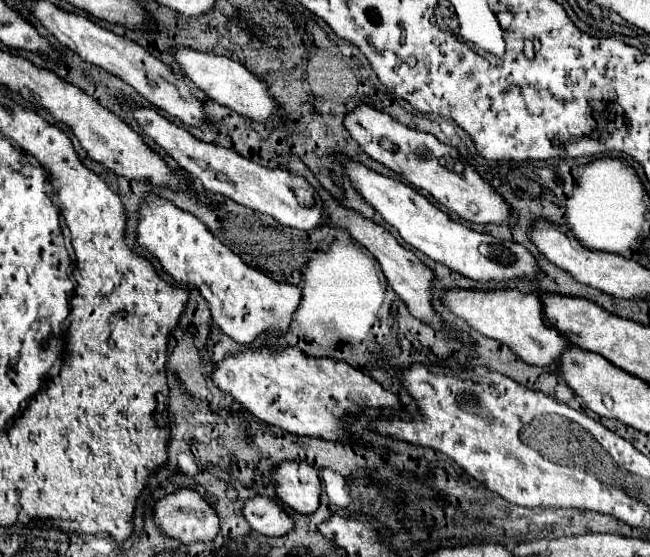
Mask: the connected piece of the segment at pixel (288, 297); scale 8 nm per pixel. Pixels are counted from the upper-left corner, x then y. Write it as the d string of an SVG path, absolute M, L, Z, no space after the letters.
M151 195L141 209L137 243L155 255L177 283L195 285L207 299L215 325L237 343L253 343L263 331L287 333L291 315L301 301L301 289L249 267L191 213Z

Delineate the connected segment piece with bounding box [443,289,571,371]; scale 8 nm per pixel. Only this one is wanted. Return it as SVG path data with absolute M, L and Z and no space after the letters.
M453 289L447 291L443 297L443 305L447 305L455 315L463 317L469 327L475 331L493 337L507 347L515 351L517 357L521 357L525 363L539 365L543 369L557 371L559 355L571 347L569 339L565 339L557 329L549 327L545 323L545 313L541 299L537 295L527 295L521 291L465 291L465 289Z

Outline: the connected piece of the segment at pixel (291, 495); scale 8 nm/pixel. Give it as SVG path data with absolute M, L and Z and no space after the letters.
M287 461L271 471L271 479L277 483L275 497L295 509L297 513L311 515L319 507L321 479L309 463Z

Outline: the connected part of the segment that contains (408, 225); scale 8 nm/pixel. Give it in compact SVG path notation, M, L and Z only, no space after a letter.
M337 155L337 161L343 165L345 173L349 175L355 189L383 215L383 219L393 225L399 235L417 251L425 253L429 259L447 265L451 271L457 271L473 281L487 283L487 281L507 281L507 279L533 279L539 275L539 265L533 253L515 241L497 239L487 233L477 233L457 221L453 221L445 211L435 207L425 195L421 195L411 185L385 177L367 169L361 163L351 161L345 155Z

